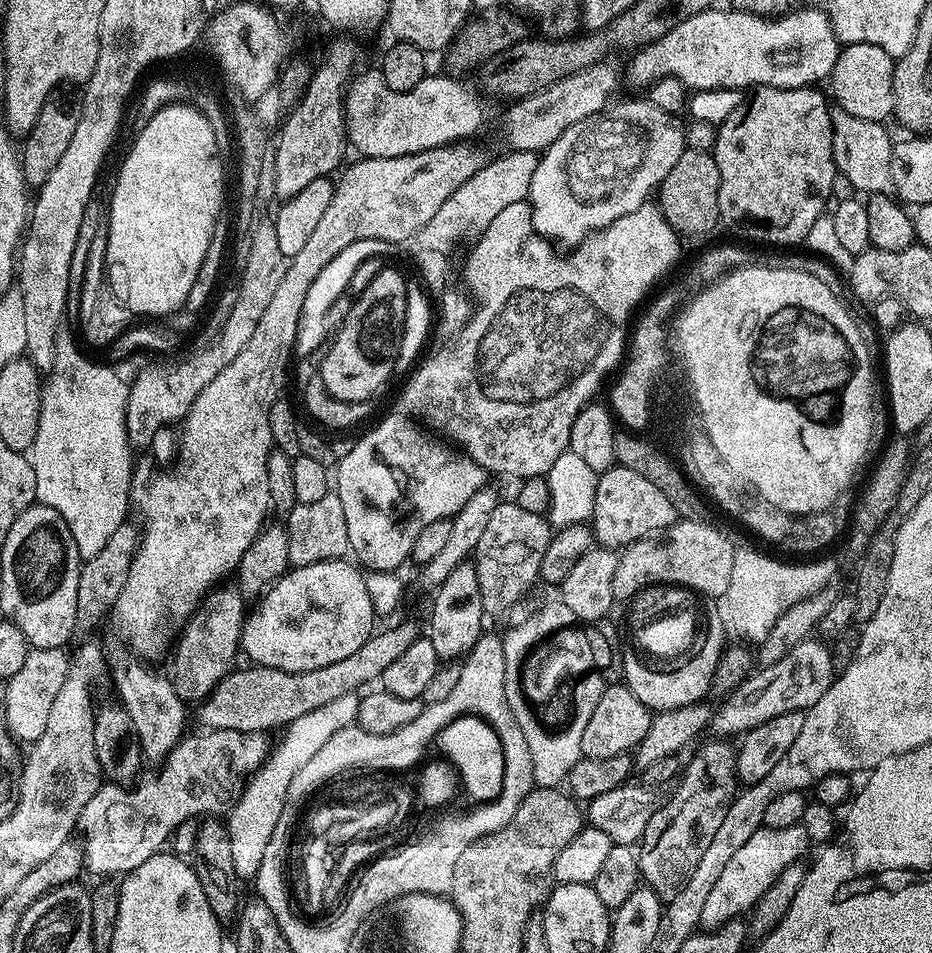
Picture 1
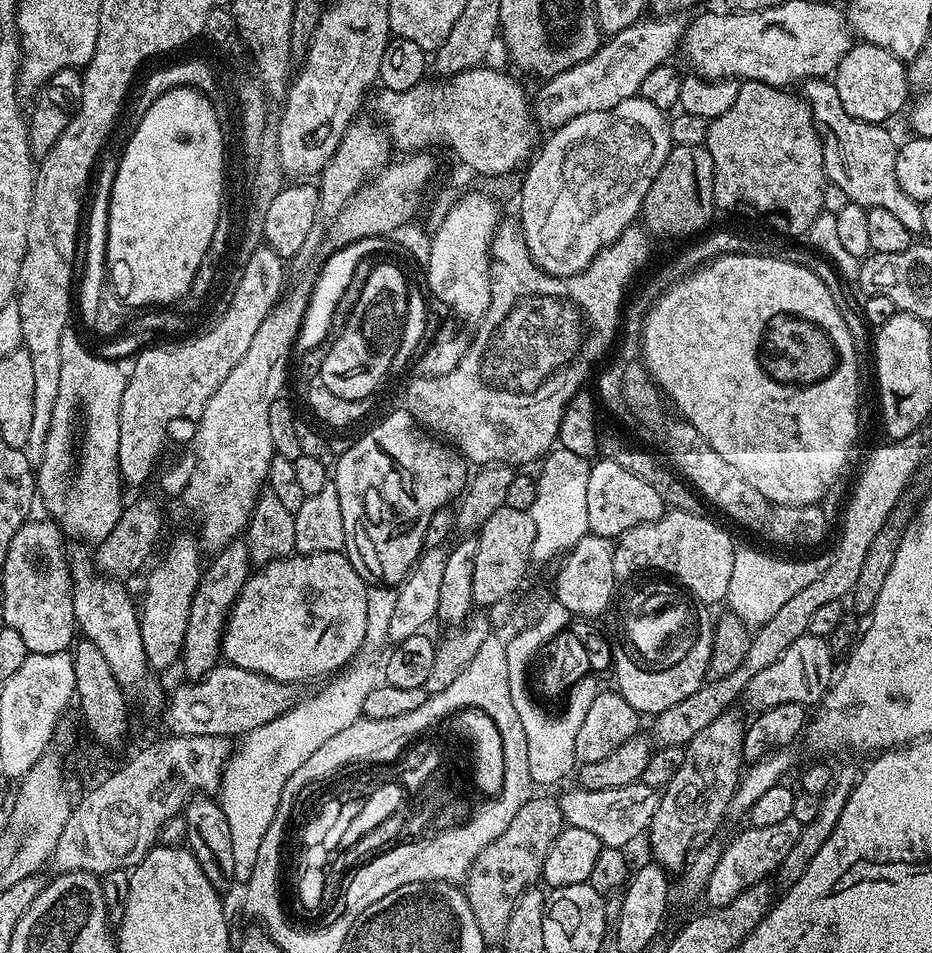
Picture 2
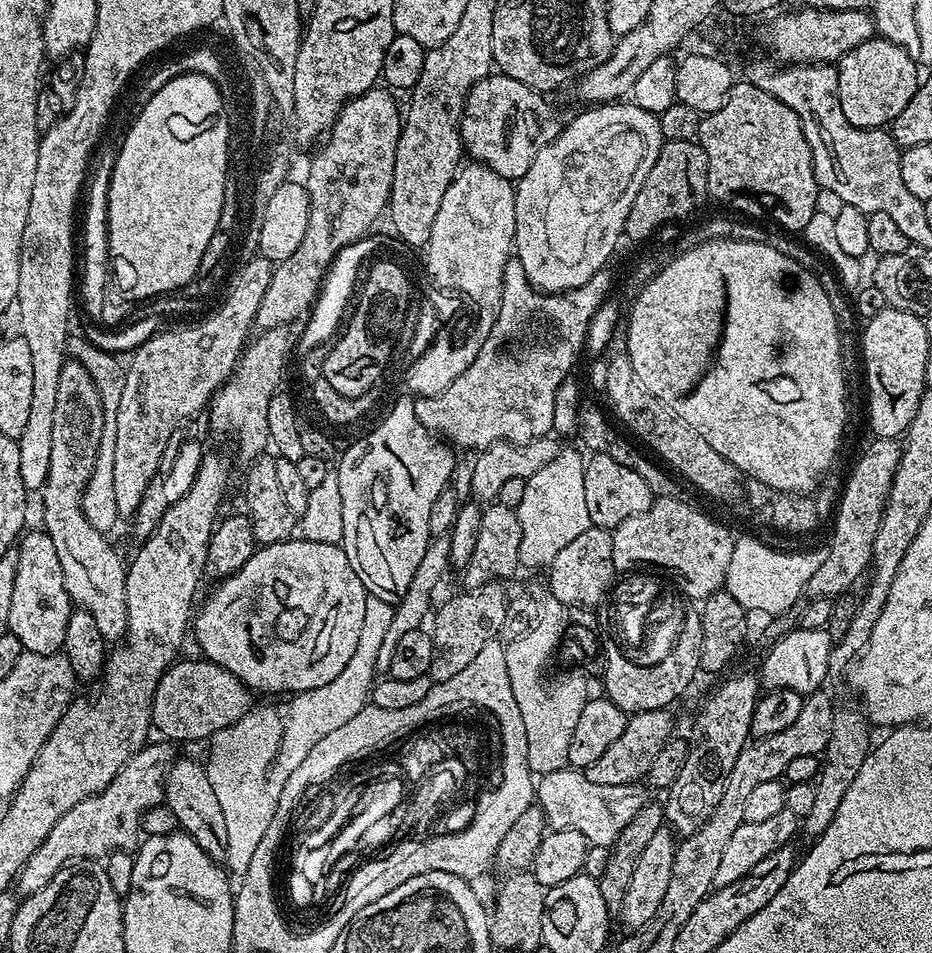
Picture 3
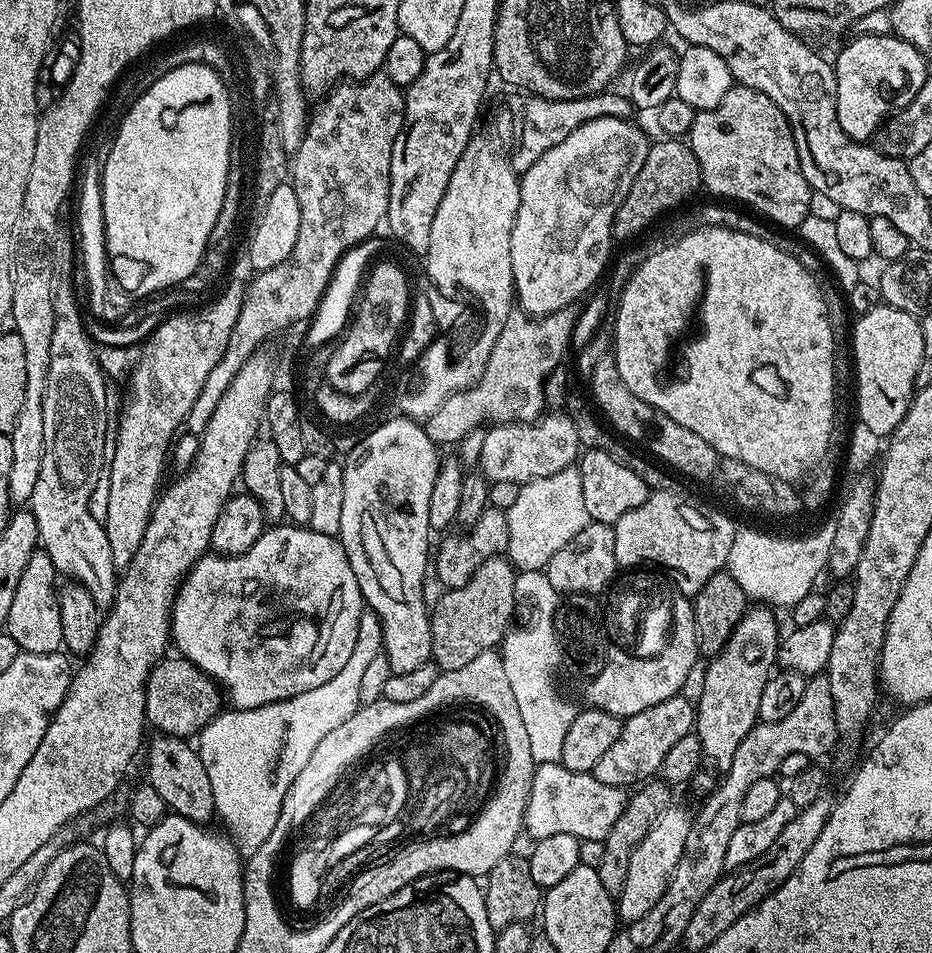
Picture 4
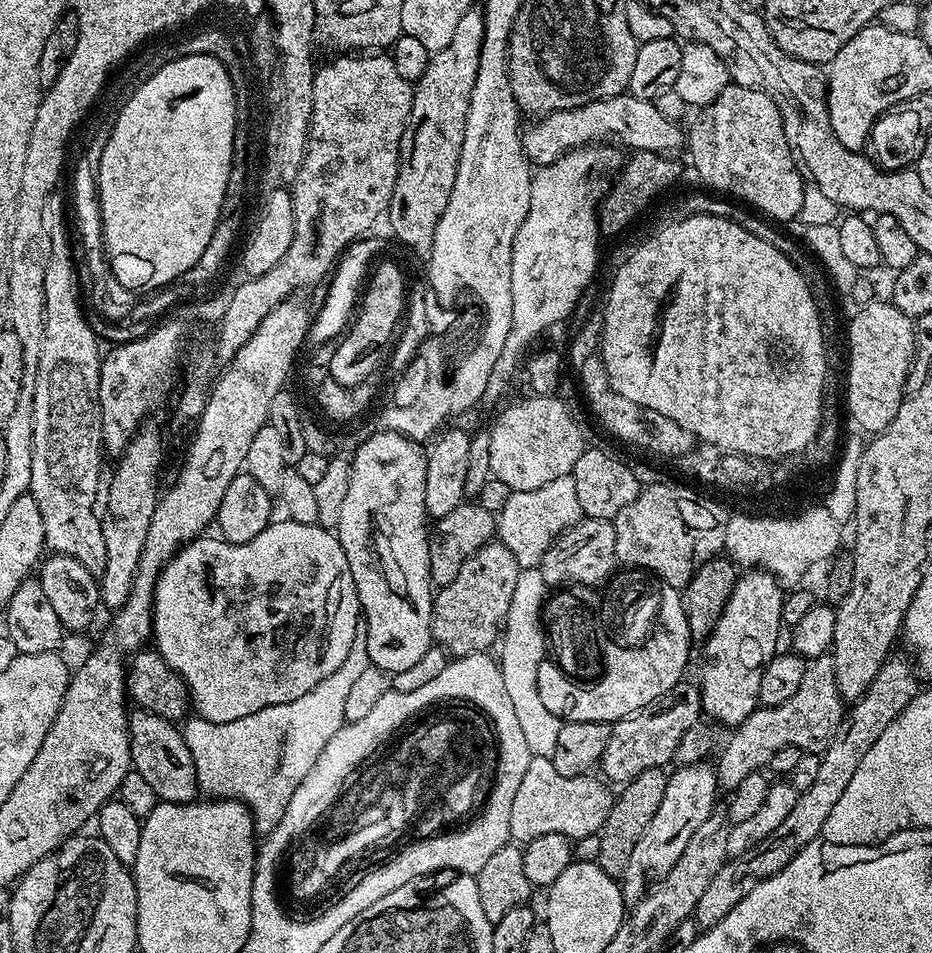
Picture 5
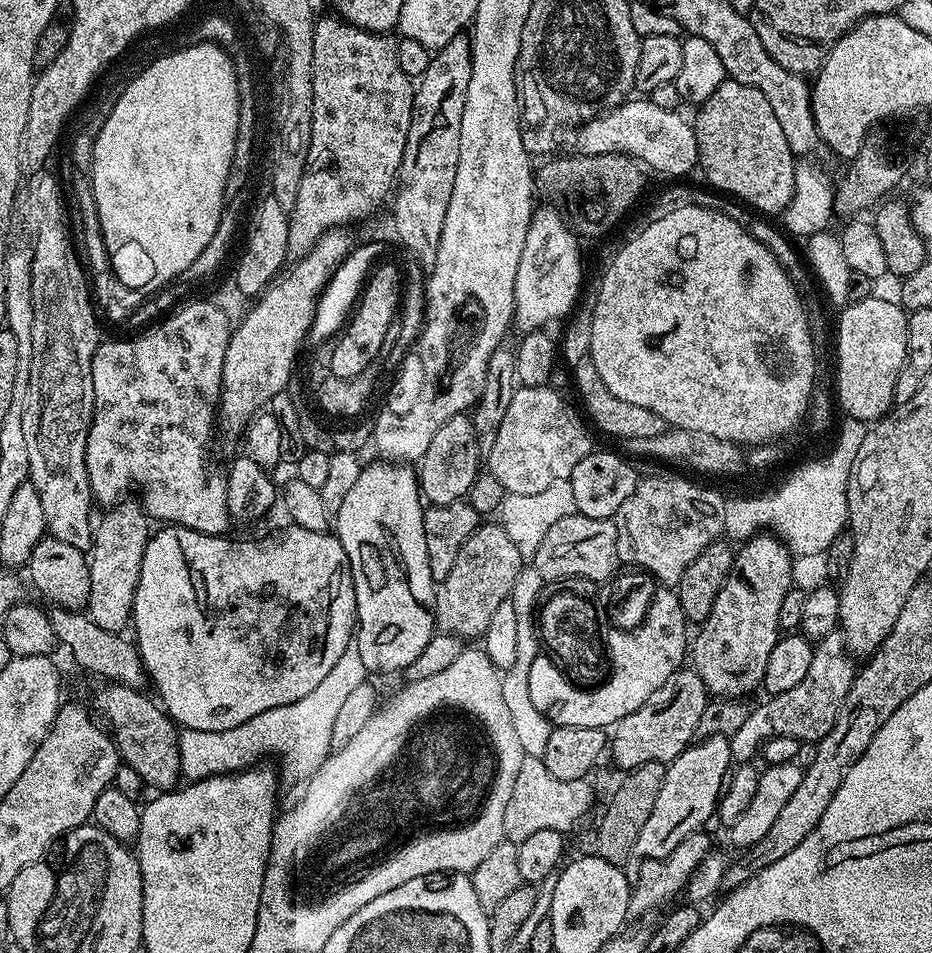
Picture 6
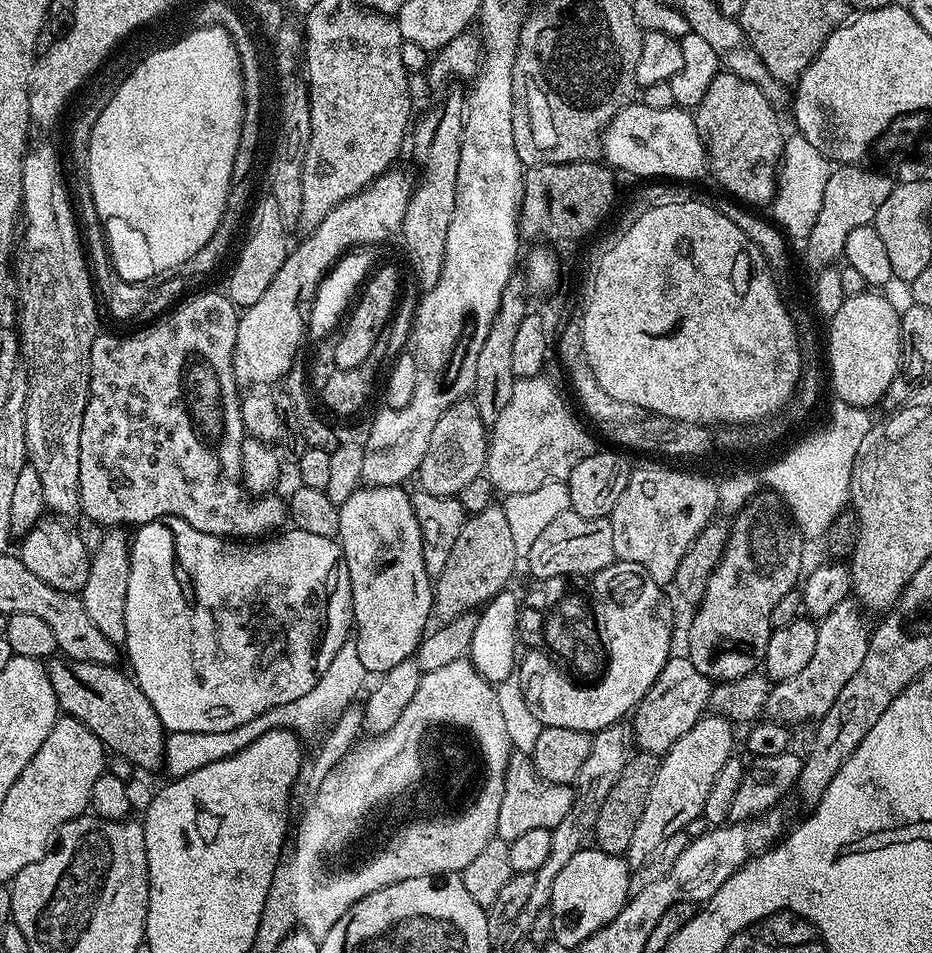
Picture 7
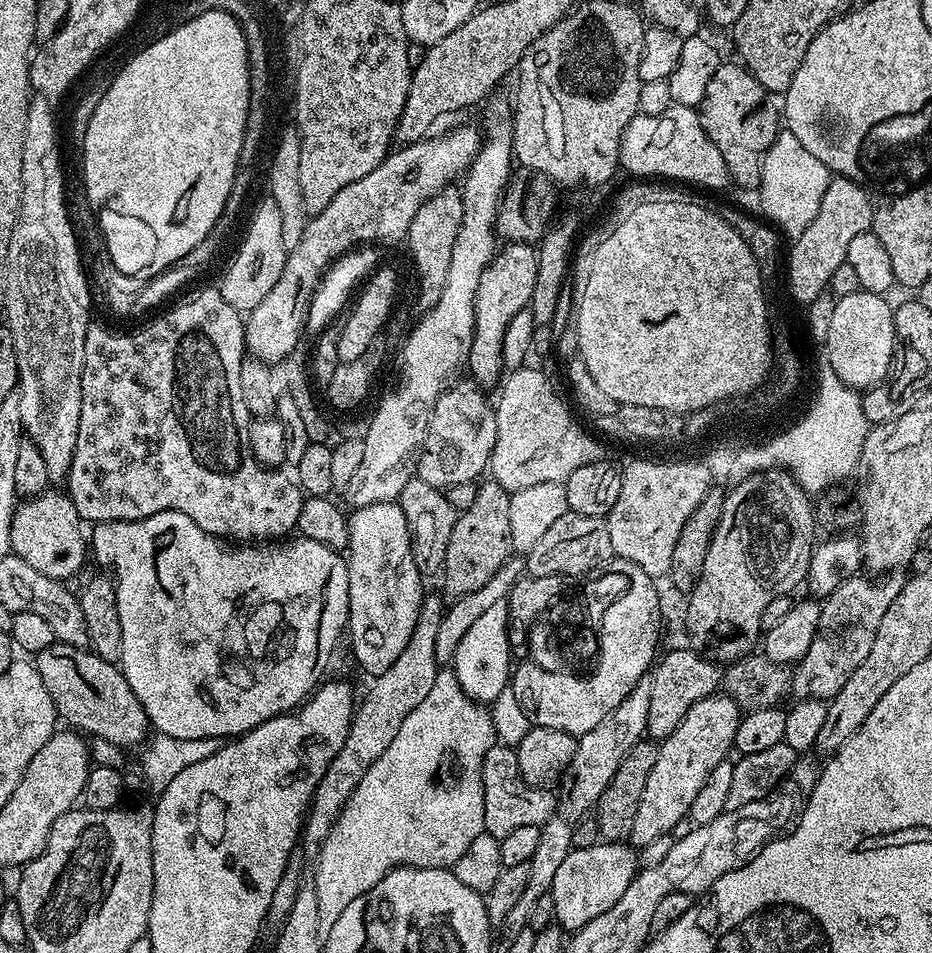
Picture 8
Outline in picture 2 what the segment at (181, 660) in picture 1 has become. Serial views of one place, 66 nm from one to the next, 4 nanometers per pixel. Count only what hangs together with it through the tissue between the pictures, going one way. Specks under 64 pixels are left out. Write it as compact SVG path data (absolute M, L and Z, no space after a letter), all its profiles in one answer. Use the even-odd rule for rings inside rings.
M243 539L231 540L225 548L219 549L212 561L203 565L200 581L194 590L194 598L190 602L190 618L186 622L186 638L182 649L182 665L185 677L199 678L215 668L222 656L224 625L228 623L228 613L232 611L234 602L248 581L250 561L248 546Z

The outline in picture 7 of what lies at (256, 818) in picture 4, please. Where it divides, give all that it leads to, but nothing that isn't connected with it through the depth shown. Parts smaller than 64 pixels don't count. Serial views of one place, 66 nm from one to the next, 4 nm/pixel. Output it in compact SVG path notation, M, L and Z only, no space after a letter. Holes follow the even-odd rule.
M349 638L334 654L334 662L326 666L326 674L318 678L318 686L310 690L302 698L295 702L290 702L286 706L274 706L274 710L266 710L258 718L238 726L234 730L222 730L221 732L168 732L164 737L164 762L163 771L168 771L169 777L175 778L194 774L202 766L210 766L210 762L218 762L222 758L230 758L238 754L250 742L254 742L262 734L266 734L275 728L286 728L297 734L312 732L315 728L320 728L324 723L327 725L333 721L345 707L352 704L357 699L356 695L360 691L363 693L364 679L370 676L369 669L366 667L366 660L362 657L362 649L356 645L355 639Z

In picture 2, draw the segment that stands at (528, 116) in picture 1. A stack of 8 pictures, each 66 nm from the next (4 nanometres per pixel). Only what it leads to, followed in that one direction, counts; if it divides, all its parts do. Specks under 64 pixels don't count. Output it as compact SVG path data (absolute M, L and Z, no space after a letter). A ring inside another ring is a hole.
M680 16L641 18L616 36L607 37L600 49L586 58L586 62L545 79L531 101L537 125L541 129L555 130L579 115L610 110L620 102L635 97L646 74L650 74L654 66L669 63L673 59L672 51L681 47L686 31L685 21L682 21Z

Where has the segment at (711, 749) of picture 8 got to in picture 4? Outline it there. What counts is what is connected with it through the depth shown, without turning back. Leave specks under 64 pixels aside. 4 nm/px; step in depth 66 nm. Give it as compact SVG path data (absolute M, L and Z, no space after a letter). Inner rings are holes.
M669 806L665 812L650 826L642 842L631 855L630 867L627 869L626 884L616 900L616 911L625 925L638 922L638 918L646 918L654 906L666 894L666 886L670 886L670 878L682 858L682 850L686 846L686 838L692 829L693 813L683 812L677 806Z

